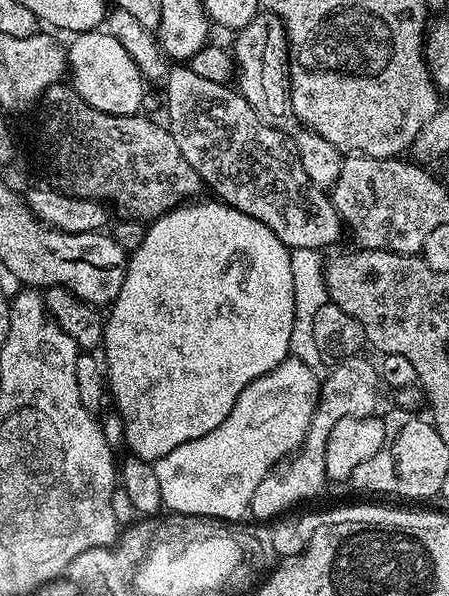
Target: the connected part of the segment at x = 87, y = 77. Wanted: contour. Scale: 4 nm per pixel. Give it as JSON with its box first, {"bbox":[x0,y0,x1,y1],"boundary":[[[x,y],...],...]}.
{"bbox":[67,29,146,115],"boundary":[[[99,29],[79,32],[67,47],[67,67],[75,92],[90,106],[103,113],[137,115],[146,91],[146,81],[130,54],[113,36]]]}

